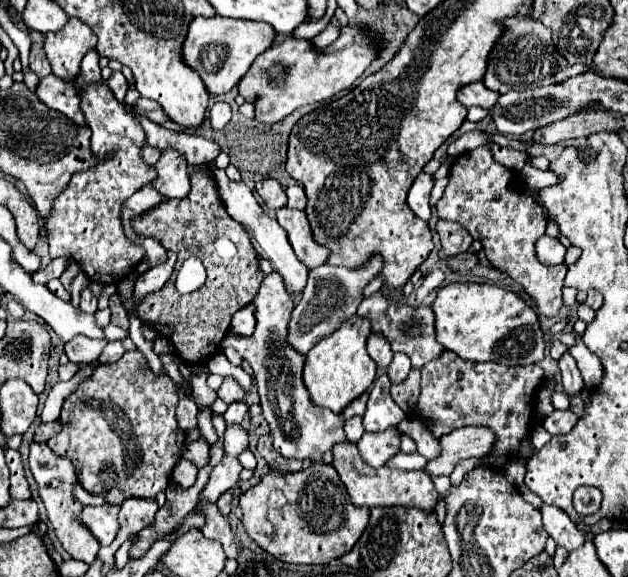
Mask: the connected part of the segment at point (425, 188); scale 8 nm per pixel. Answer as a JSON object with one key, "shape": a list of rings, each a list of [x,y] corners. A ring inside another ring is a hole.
{"shape":[[[419,173],[417,179],[413,181],[411,185],[411,191],[409,191],[409,197],[407,197],[407,203],[411,207],[411,211],[423,219],[423,221],[429,221],[431,219],[431,205],[429,205],[429,197],[431,197],[431,189],[433,189],[433,175],[427,175],[427,173]]]}

